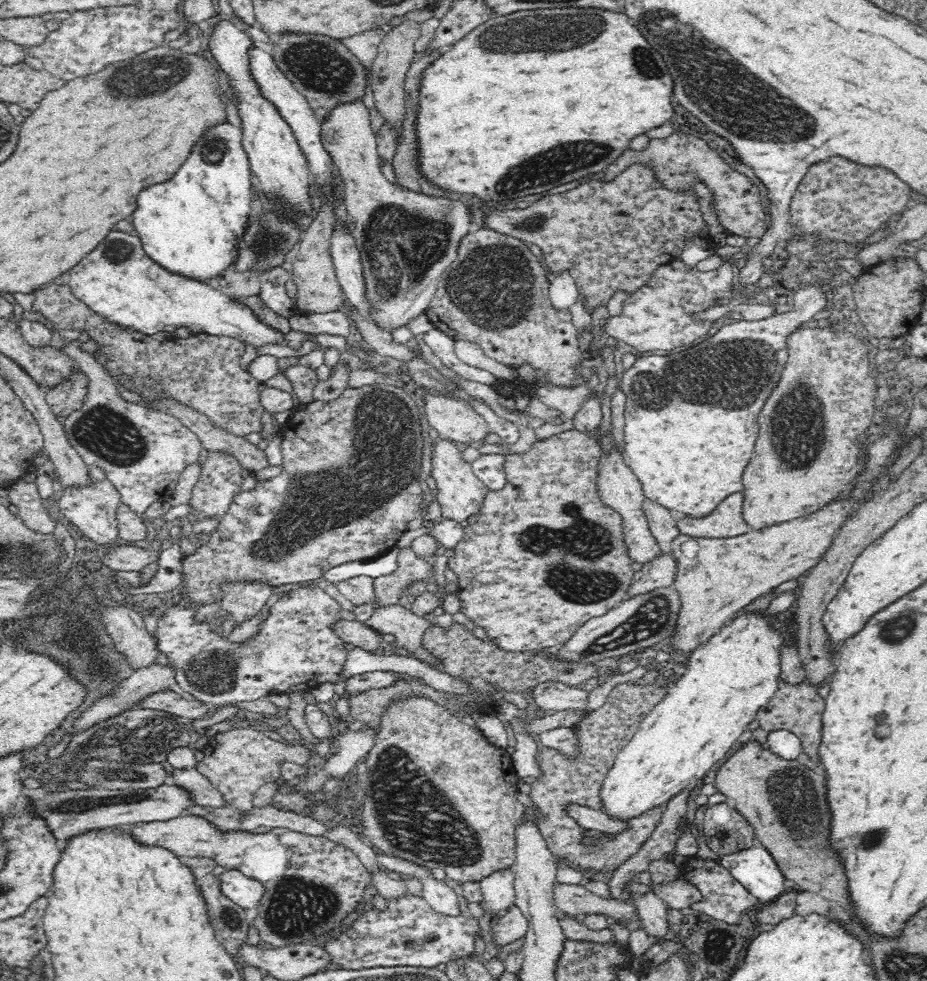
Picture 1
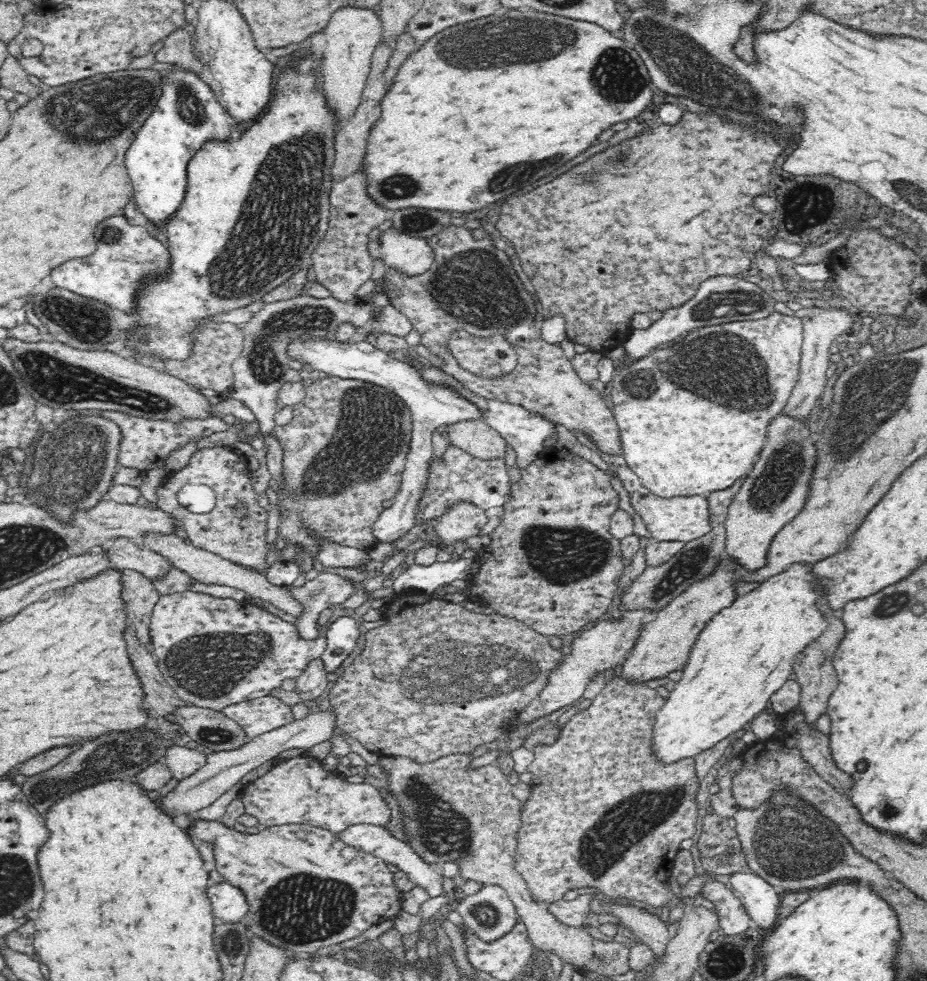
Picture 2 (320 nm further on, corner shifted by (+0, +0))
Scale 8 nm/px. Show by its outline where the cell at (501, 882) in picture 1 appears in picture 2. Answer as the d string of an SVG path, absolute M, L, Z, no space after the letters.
M484 885L478 892L462 895L456 910L478 937L492 942L517 923L515 904L500 885Z

